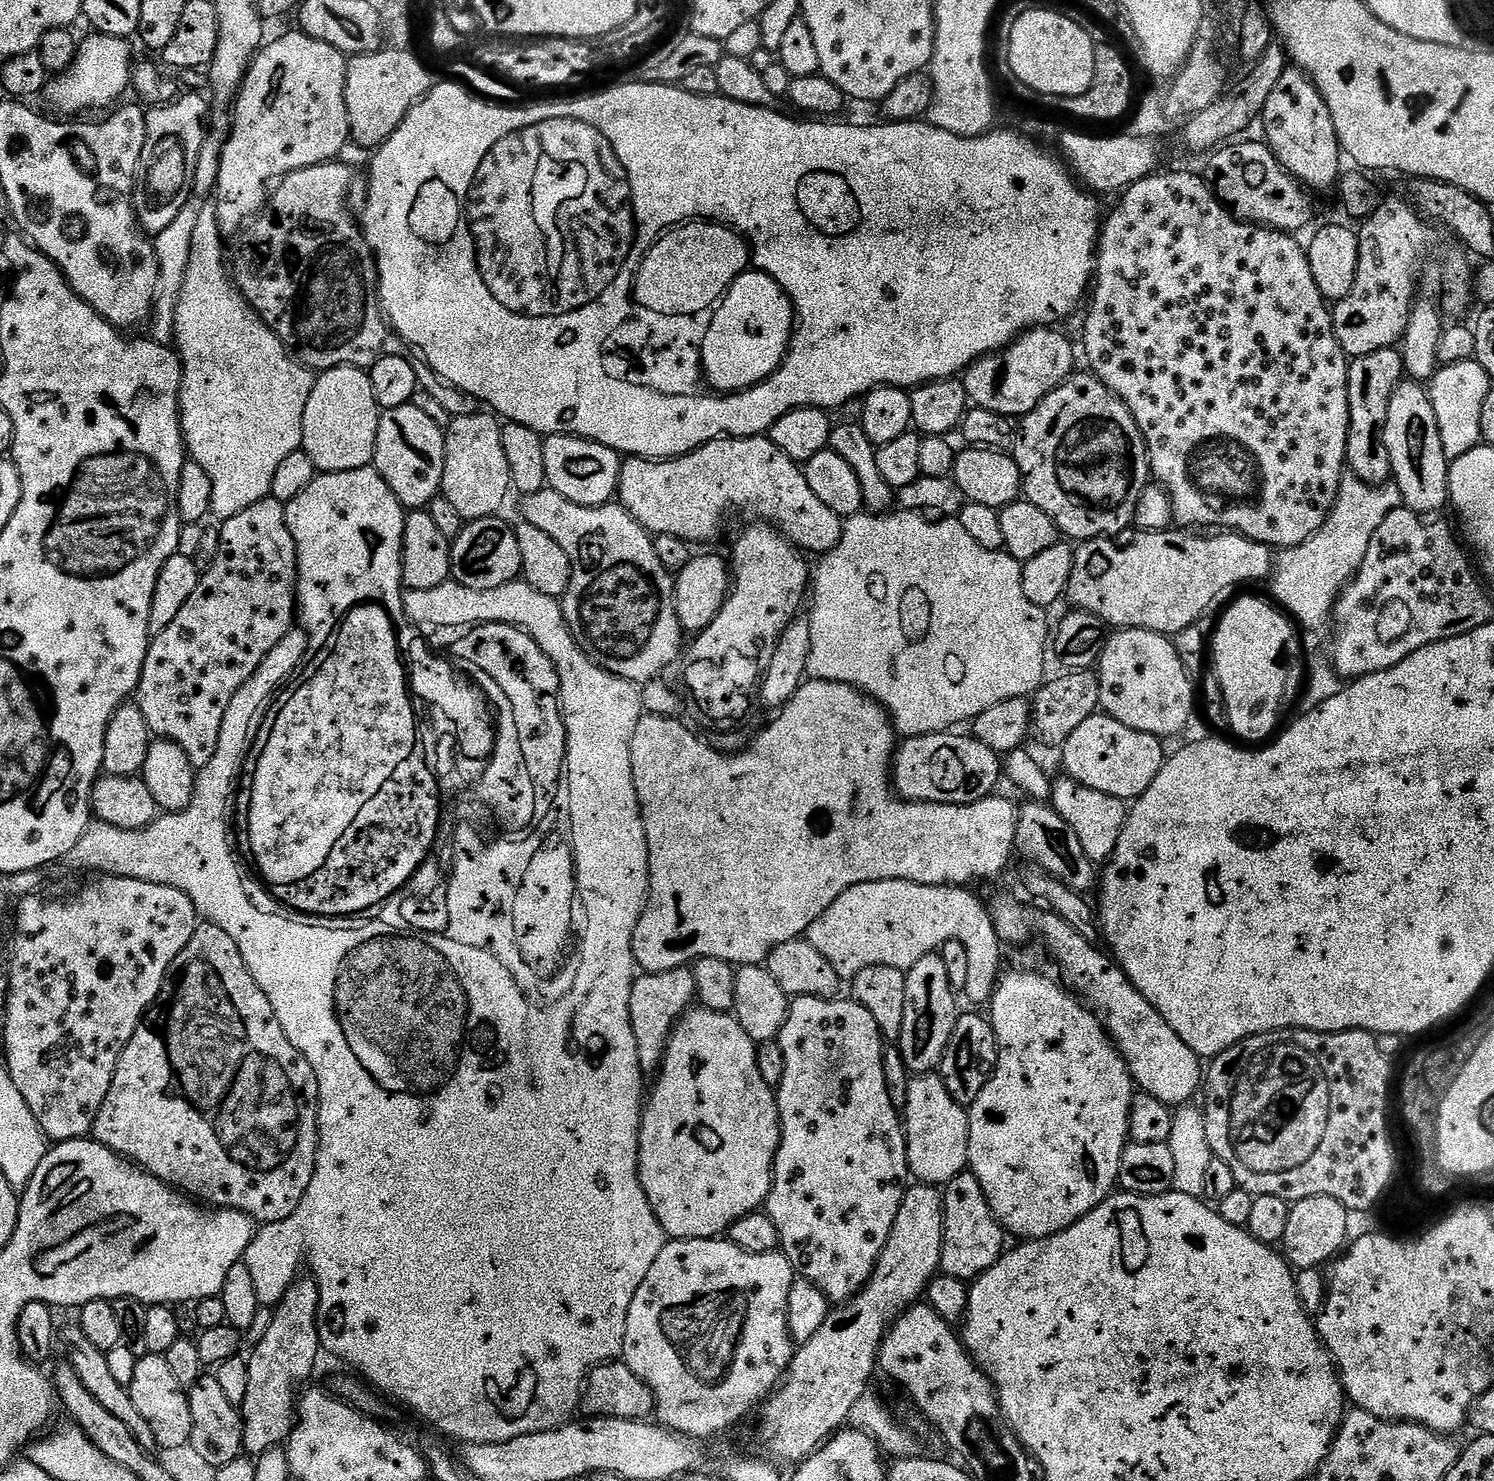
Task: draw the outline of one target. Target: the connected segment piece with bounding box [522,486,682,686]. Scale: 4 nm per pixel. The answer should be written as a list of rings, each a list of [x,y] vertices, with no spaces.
[[[545,486],[541,492],[523,497],[523,523],[538,526],[550,534],[572,563],[570,586],[562,598],[564,617],[568,629],[580,643],[581,650],[594,663],[605,668],[610,674],[630,680],[637,686],[663,677],[663,672],[682,656],[680,636],[682,629],[676,613],[676,586],[673,573],[662,566],[658,554],[654,554],[653,537],[619,503],[609,502],[598,508],[587,508],[562,498],[553,488]]]

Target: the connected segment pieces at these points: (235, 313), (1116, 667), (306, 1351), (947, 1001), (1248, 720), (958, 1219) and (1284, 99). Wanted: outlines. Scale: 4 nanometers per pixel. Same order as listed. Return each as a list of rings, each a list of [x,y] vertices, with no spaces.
[[[209,198],[198,207],[198,223],[194,225],[194,235],[190,237],[190,264],[186,266],[186,282],[182,282],[182,294],[178,294],[178,306],[174,314],[174,330],[176,331],[174,348],[180,354],[182,370],[184,371],[180,387],[180,428],[184,432],[184,447],[191,463],[202,466],[202,470],[206,470],[206,474],[210,474],[210,482],[212,483],[211,515],[217,516],[217,521],[220,522],[234,518],[234,514],[242,514],[242,510],[246,510],[246,506],[254,506],[254,502],[271,497],[272,483],[278,465],[289,454],[301,451],[302,414],[306,414],[306,402],[310,402],[310,394],[316,385],[313,369],[301,364],[299,359],[284,347],[284,343],[274,334],[274,330],[270,330],[270,326],[264,324],[264,319],[250,307],[248,299],[236,287],[233,277],[226,267],[226,256],[224,260],[223,240],[226,238],[218,226],[216,201]]]
[[[1121,628],[1108,637],[1098,665],[1100,677],[1100,708],[1130,730],[1142,730],[1161,738],[1176,736],[1192,720],[1192,711],[1198,708],[1198,692],[1178,658],[1175,643],[1169,637],[1137,628]]]
[[[304,1275],[288,1287],[280,1303],[275,1305],[273,1312],[276,1313],[273,1314],[268,1329],[261,1334],[252,1356],[247,1357],[250,1378],[242,1415],[244,1452],[252,1458],[259,1458],[272,1448],[287,1445],[298,1419],[300,1383],[311,1378],[312,1371],[316,1368],[316,1359],[322,1356],[318,1334],[320,1287],[315,1276]]]
[[[940,952],[926,954],[926,958],[921,958],[914,962],[914,966],[906,972],[906,1018],[902,1018],[902,1034],[898,1041],[898,1047],[904,1064],[909,1073],[912,1074],[932,1074],[939,1069],[946,1046],[950,1042],[950,1034],[954,1034],[956,1017],[956,996],[950,982],[950,975],[946,972],[946,965]]]
[[[1244,596],[1225,610],[1211,637],[1210,664],[1216,667],[1214,679],[1222,690],[1228,728],[1245,745],[1260,746],[1277,735],[1284,711],[1305,683],[1306,659],[1295,631],[1293,621],[1275,603]]]
[[[971,1170],[955,1176],[943,1189],[943,1193],[944,1233],[940,1272],[950,1278],[971,1282],[1000,1261],[1006,1251],[1006,1233],[994,1218],[986,1202],[986,1194],[982,1194],[982,1186]]]
[[[1289,67],[1282,78],[1278,78],[1270,98],[1266,98],[1263,120],[1262,136],[1274,158],[1304,188],[1317,188],[1324,192],[1339,181],[1342,175],[1342,149],[1334,130],[1334,118],[1330,118],[1330,106],[1326,106],[1314,81],[1309,80],[1299,68]]]

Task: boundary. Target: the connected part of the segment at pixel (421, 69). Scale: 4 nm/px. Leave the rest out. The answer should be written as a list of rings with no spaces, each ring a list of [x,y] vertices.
[[[385,47],[379,52],[354,56],[346,70],[346,118],[350,122],[350,140],[375,150],[390,138],[402,118],[434,86],[432,72],[412,52]]]

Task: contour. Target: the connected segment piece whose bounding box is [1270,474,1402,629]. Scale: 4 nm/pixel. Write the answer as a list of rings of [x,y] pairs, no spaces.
[[[1345,475],[1341,479],[1332,513],[1326,518],[1322,530],[1306,542],[1279,553],[1270,580],[1272,592],[1276,595],[1275,603],[1301,629],[1320,628],[1324,623],[1327,625],[1331,621],[1336,599],[1362,566],[1362,558],[1366,558],[1366,550],[1378,526],[1386,522],[1386,514],[1401,507],[1401,504],[1400,491],[1395,482],[1367,484],[1357,476]]]

